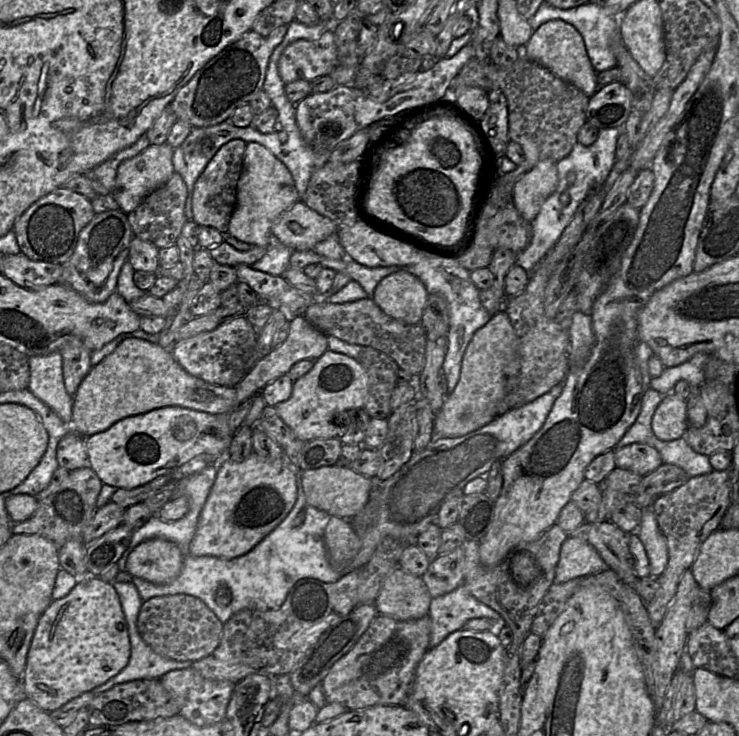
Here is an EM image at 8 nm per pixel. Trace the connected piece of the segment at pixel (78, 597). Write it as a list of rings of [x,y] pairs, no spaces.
[[[81,576],[73,589],[66,596],[53,600],[38,620],[22,677],[23,694],[50,713],[120,673],[128,664],[130,653],[127,622],[112,583],[98,576]]]

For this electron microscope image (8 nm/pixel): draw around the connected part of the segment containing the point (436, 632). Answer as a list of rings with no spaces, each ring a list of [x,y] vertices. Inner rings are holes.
[[[463,583],[445,595],[432,598],[428,615],[431,619],[429,649],[439,645],[451,633],[462,629],[470,619],[494,620],[490,631],[497,635],[506,625],[498,612],[478,601]]]

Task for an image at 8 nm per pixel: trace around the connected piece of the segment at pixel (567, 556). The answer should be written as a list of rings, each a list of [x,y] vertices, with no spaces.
[[[569,535],[560,550],[554,582],[564,583],[607,568],[607,564],[591,544],[580,537]]]

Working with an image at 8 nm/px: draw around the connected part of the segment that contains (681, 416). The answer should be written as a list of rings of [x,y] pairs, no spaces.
[[[673,392],[658,405],[652,418],[652,430],[662,441],[684,437],[688,429],[687,402]]]

